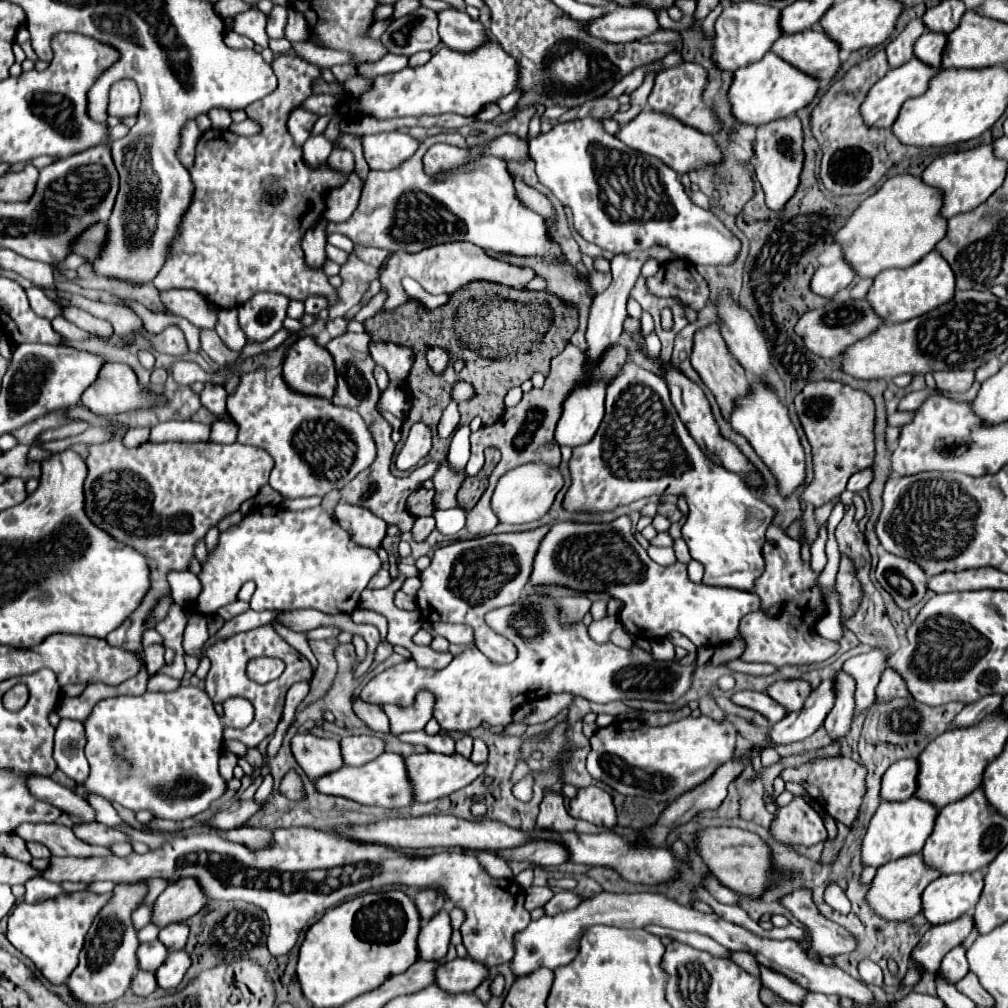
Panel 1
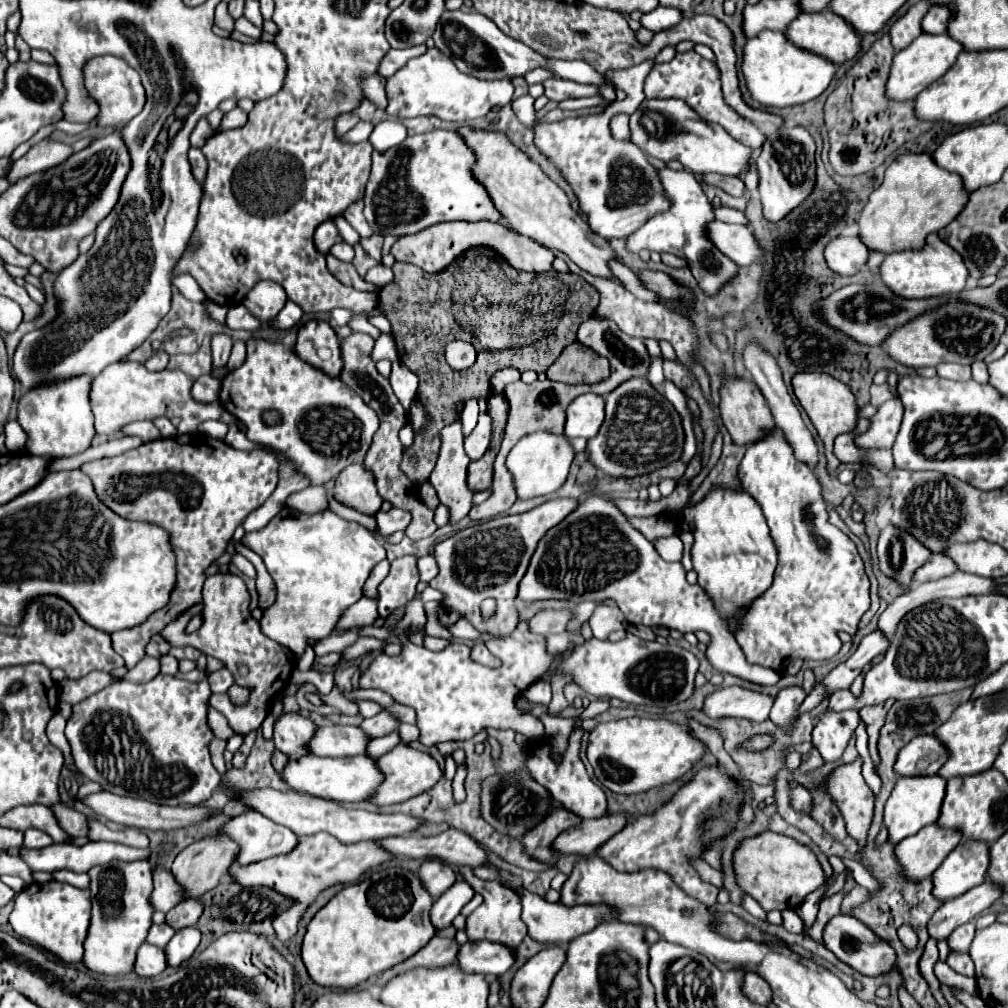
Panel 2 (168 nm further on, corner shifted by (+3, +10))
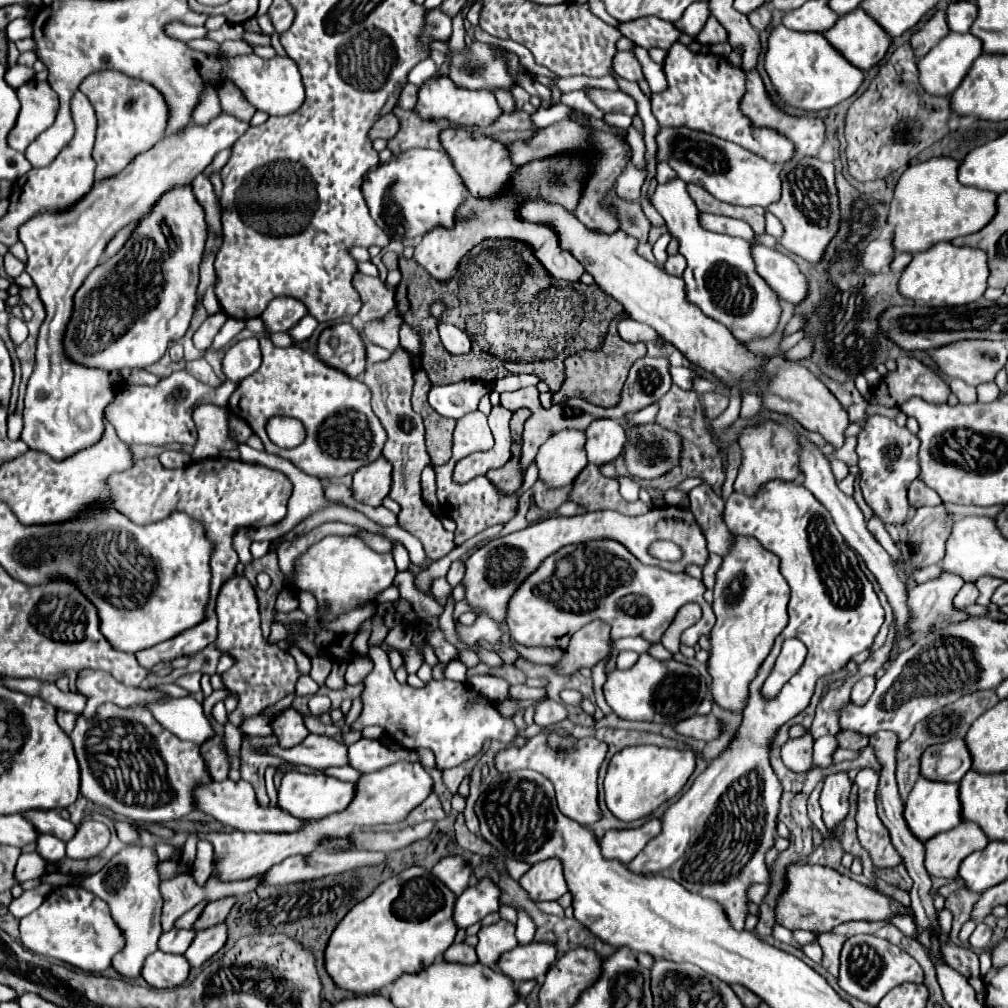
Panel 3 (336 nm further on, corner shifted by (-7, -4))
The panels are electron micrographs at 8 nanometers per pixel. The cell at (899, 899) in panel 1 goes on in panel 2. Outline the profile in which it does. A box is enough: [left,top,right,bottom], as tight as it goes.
[894,824,960,882]

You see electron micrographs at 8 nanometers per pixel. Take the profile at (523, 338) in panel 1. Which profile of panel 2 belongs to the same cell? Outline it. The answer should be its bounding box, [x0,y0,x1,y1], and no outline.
[378,248,598,484]

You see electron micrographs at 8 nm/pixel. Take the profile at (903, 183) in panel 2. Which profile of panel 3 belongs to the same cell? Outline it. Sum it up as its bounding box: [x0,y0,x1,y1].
[888,158,996,252]

